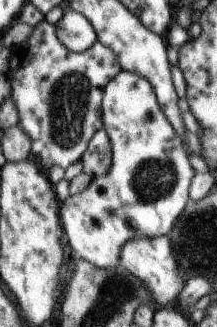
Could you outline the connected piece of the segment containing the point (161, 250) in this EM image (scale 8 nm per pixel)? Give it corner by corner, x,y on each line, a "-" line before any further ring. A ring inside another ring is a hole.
168,235
155,238
139,237
128,240
118,252
119,267
131,273
142,282
152,299
153,306
163,307
173,305
176,307
176,296
180,293
181,287
187,277
177,272
175,259
172,257
170,249
170,239

